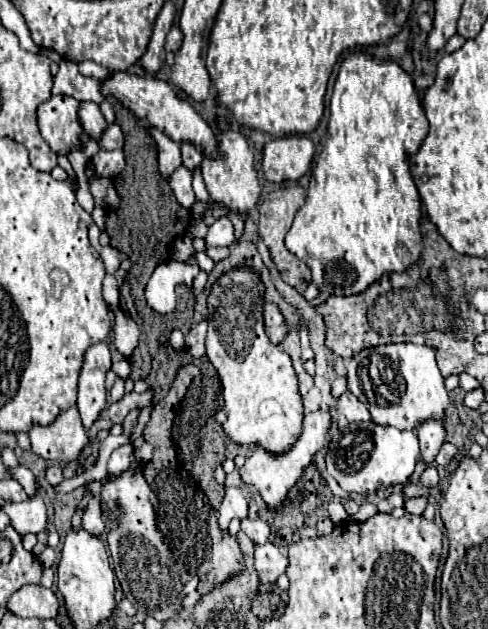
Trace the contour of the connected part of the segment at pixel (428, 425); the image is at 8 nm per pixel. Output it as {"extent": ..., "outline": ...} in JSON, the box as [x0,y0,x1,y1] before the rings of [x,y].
{"extent":[417,420,445,464],"outline":[[[441,420],[423,422],[417,428],[417,436],[419,436],[419,446],[421,446],[421,460],[431,464],[441,448],[441,444],[445,442],[445,428],[443,428]]]}

